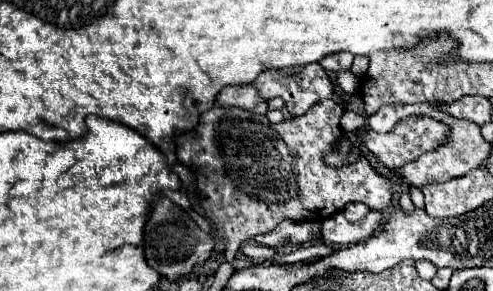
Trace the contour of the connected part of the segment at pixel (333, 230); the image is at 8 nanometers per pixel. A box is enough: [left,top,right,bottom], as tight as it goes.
[322,210,384,246]

